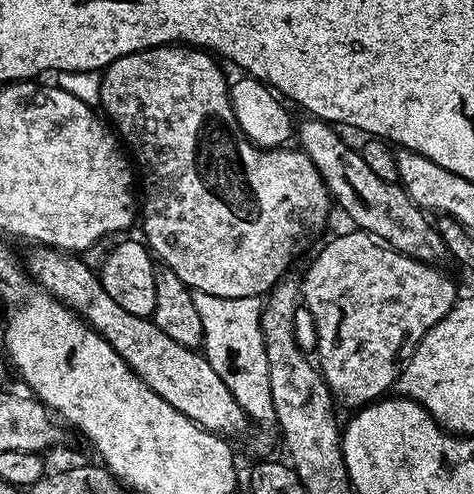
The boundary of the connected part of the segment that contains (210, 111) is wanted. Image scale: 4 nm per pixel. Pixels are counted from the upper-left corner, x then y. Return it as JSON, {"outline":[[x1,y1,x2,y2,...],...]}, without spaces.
{"outline":[[171,44,169,46,154,46,151,50,141,50,140,52,132,52,128,56,123,58,117,58,117,60,105,70,101,71,100,78,102,78,102,87,98,90,98,98,102,101,101,109,106,109,105,117,112,123,113,129,120,135,121,141,124,143,125,149,132,155,133,161,136,163,137,173,140,175,140,226,142,222,142,230,144,235,144,241,152,251,153,257,157,259,161,265,171,269,183,281,186,287,189,287,191,291,199,290,200,292,208,292,208,296,224,296,225,298,239,298,240,296,252,296,253,298,259,296,265,296,269,294,272,287,277,282,283,281,284,275,282,274,286,270,286,265,294,258,294,253,298,250,298,245,301,244,302,238,306,238,309,234,314,234,317,230,322,230,326,226,326,221,330,218,330,206,332,210,332,199,330,197,330,189,326,187,326,181,320,176,320,172,316,168,316,164,312,164,312,160,303,154,301,149,293,148,273,148,270,150,264,149,263,146,256,145,255,142,250,142,242,134,242,129,238,127,238,121,236,116,232,112,232,104,230,103,230,87,228,85,228,78,222,75,222,70,217,66,219,63,216,61,215,55,201,49,191,48,185,44]]}

